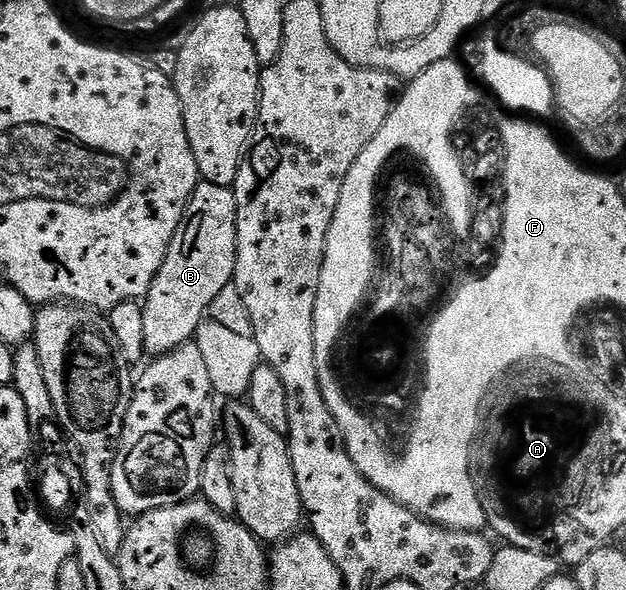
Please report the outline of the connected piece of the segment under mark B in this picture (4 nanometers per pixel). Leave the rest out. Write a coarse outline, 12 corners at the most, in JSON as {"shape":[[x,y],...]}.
{"shape":[[199,182],[142,303],[144,349],[191,342],[233,284],[233,190]]}

